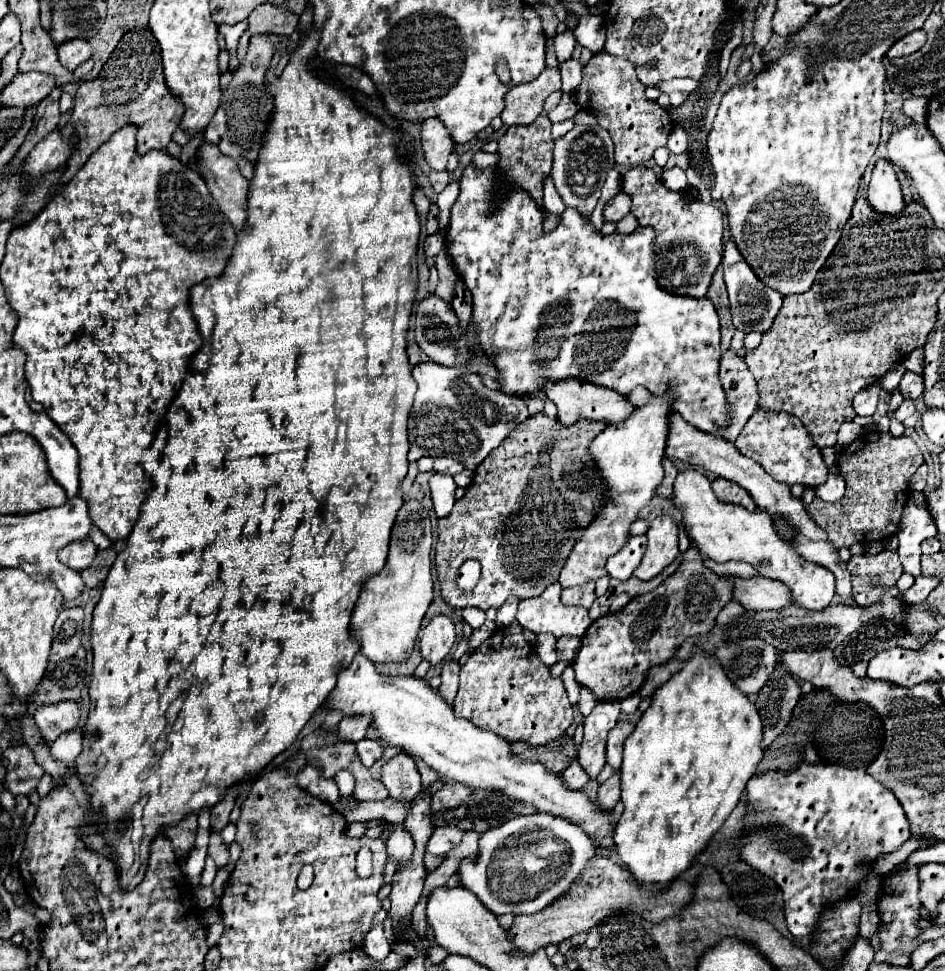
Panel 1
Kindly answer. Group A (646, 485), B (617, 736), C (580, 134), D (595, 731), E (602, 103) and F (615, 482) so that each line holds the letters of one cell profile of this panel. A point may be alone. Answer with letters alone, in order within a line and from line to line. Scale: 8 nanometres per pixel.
A F
B
C
D
E

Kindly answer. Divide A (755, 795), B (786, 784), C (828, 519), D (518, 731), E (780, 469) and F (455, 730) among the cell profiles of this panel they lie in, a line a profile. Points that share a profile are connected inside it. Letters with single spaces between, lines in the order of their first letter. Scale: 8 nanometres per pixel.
A B
C
D
E
F

